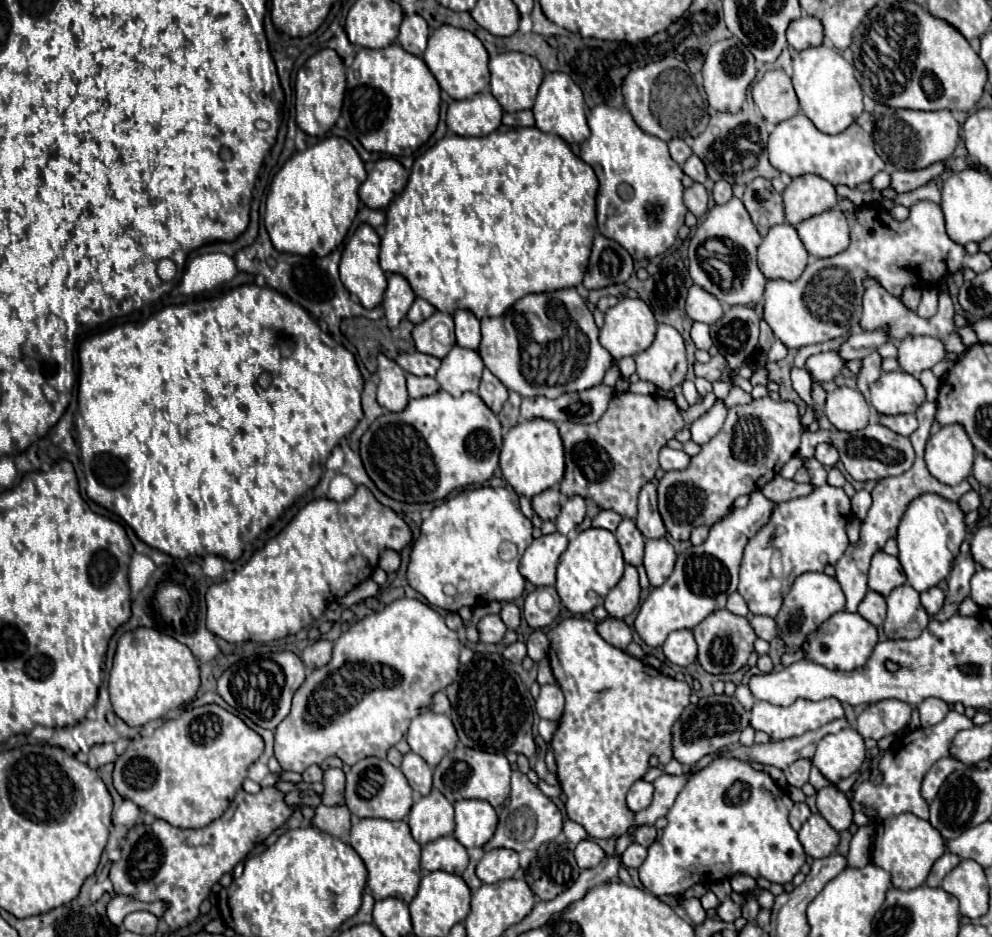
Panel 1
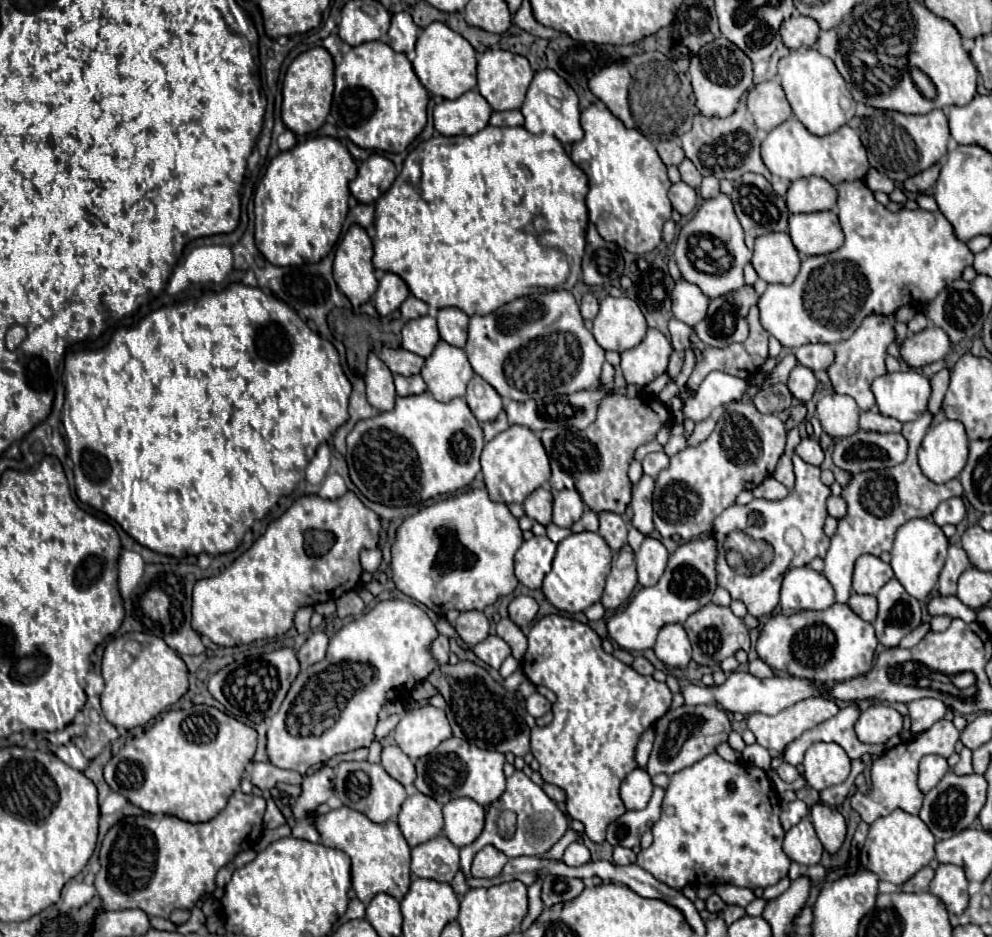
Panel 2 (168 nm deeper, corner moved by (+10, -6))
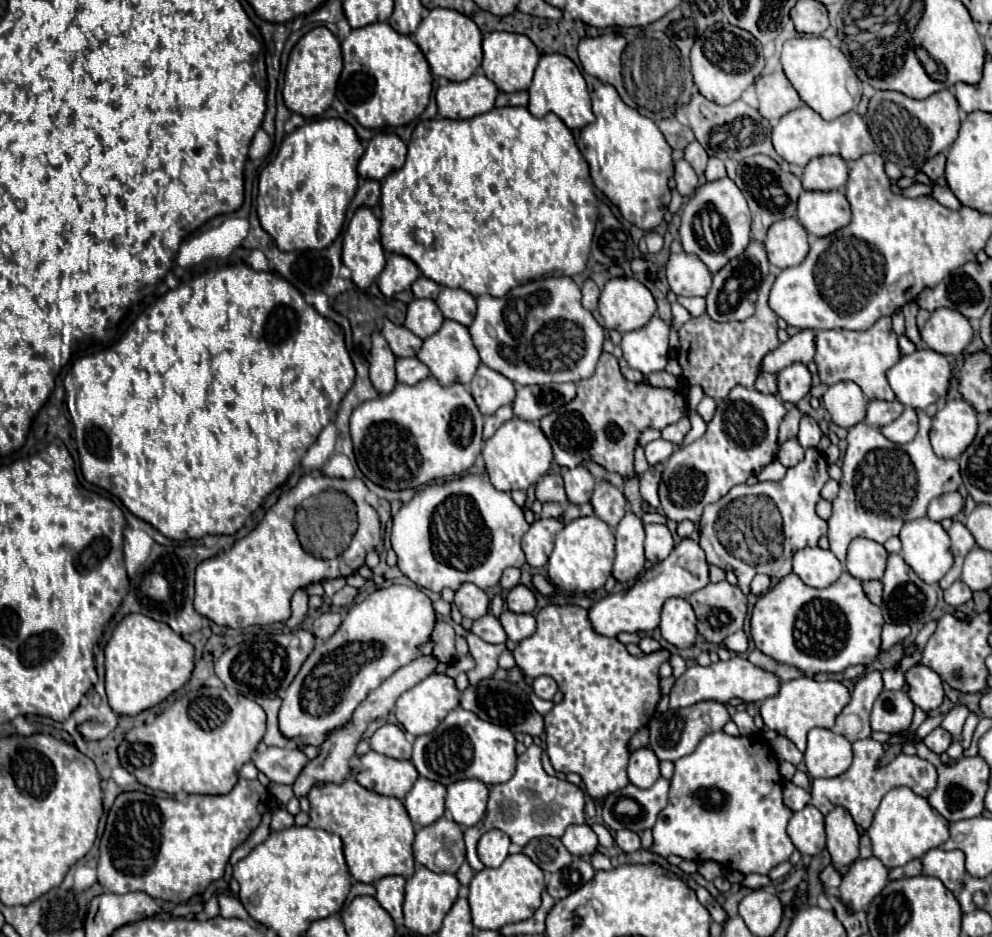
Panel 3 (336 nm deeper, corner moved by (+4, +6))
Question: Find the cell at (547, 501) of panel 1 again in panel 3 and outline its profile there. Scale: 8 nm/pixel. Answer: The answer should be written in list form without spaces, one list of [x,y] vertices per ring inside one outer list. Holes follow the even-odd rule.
[[[544,475],[544,479],[540,479],[540,483],[536,485],[536,499],[546,503],[546,501],[554,501],[560,505],[566,505],[566,491],[564,491],[564,483],[560,475]]]

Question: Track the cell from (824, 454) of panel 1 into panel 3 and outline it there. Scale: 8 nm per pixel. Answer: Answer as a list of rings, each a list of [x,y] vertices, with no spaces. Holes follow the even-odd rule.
[[[802,415],[800,419],[800,429],[798,429],[798,443],[808,449],[808,447],[816,447],[820,437],[822,437],[822,431],[818,427],[818,423],[810,417],[810,415]]]

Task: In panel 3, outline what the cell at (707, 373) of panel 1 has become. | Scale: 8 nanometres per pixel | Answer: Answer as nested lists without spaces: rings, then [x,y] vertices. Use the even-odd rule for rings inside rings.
[[[770,273],[760,291],[756,301],[756,313],[746,321],[732,321],[732,323],[716,323],[708,313],[700,317],[690,317],[678,329],[678,363],[682,367],[682,377],[688,385],[700,385],[704,395],[712,399],[724,399],[732,387],[754,387],[754,379],[758,375],[758,367],[766,353],[774,351],[780,341],[776,337],[778,331],[778,315],[768,305],[768,293],[774,283],[776,275]]]

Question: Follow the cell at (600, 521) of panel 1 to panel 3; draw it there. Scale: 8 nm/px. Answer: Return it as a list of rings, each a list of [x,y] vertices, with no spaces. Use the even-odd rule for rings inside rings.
[[[570,503],[570,505],[564,509],[564,513],[562,513],[564,523],[570,523],[570,521],[574,521],[574,519],[578,519],[578,517],[584,517],[584,515],[592,515],[590,503],[584,503],[584,505],[572,505],[572,503]]]

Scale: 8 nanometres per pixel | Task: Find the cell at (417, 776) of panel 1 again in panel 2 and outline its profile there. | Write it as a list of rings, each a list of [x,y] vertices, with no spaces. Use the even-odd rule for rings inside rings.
[[[392,745],[392,747],[384,747],[382,751],[382,767],[386,769],[386,773],[390,777],[394,777],[396,781],[400,781],[404,787],[412,787],[414,785],[414,763],[408,759],[408,755],[402,753],[400,747]]]

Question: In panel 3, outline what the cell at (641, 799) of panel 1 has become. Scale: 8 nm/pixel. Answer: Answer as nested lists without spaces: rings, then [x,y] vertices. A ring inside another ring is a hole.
[[[642,747],[640,751],[634,751],[630,755],[628,777],[630,777],[630,783],[634,783],[640,789],[652,787],[652,783],[660,777],[658,759],[650,747]]]

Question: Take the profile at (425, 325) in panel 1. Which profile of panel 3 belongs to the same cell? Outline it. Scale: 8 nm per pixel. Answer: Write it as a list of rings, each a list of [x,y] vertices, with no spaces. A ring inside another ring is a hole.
[[[414,299],[408,303],[408,313],[404,327],[410,329],[420,339],[426,339],[434,335],[444,321],[444,315],[440,313],[438,305],[432,299]]]

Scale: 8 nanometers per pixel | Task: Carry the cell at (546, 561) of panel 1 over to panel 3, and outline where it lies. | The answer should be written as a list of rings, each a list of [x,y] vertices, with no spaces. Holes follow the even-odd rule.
[[[536,519],[528,533],[522,537],[522,549],[526,553],[526,561],[532,567],[544,567],[554,547],[554,539],[558,531],[562,531],[562,523],[558,519]]]

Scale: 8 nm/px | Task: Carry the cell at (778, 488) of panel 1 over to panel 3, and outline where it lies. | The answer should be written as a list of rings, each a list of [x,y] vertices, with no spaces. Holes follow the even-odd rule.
[[[774,459],[772,463],[768,463],[768,467],[764,467],[764,471],[760,471],[758,479],[760,481],[780,481],[784,475],[786,475],[786,467]]]

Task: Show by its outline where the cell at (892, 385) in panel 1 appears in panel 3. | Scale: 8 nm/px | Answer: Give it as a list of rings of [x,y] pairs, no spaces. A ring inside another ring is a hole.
[[[916,349],[914,353],[904,355],[886,375],[900,403],[914,409],[926,409],[940,397],[946,397],[952,381],[952,367],[942,353],[936,353],[932,349]]]

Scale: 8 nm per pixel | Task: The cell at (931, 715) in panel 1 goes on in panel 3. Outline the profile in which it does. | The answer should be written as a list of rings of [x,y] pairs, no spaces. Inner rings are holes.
[[[914,665],[906,671],[906,685],[908,685],[908,697],[916,707],[922,711],[932,711],[942,705],[944,689],[942,679],[924,665]]]

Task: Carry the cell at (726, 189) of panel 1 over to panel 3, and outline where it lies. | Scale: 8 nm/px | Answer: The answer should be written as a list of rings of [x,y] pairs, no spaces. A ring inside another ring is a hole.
[[[710,157],[708,159],[708,167],[706,167],[706,179],[708,181],[716,181],[716,179],[722,179],[726,177],[726,169],[724,169],[724,163],[716,157]]]

